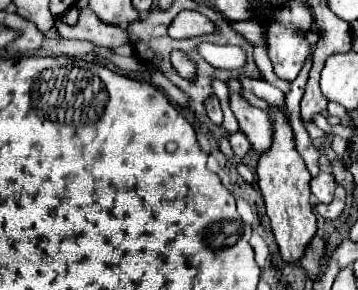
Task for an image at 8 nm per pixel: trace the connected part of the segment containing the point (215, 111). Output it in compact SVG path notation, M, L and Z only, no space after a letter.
M211 96L211 98L209 98L209 102L207 102L207 116L209 116L213 122L221 124L221 120L223 120L223 112L221 112L221 106L219 106L217 96Z

